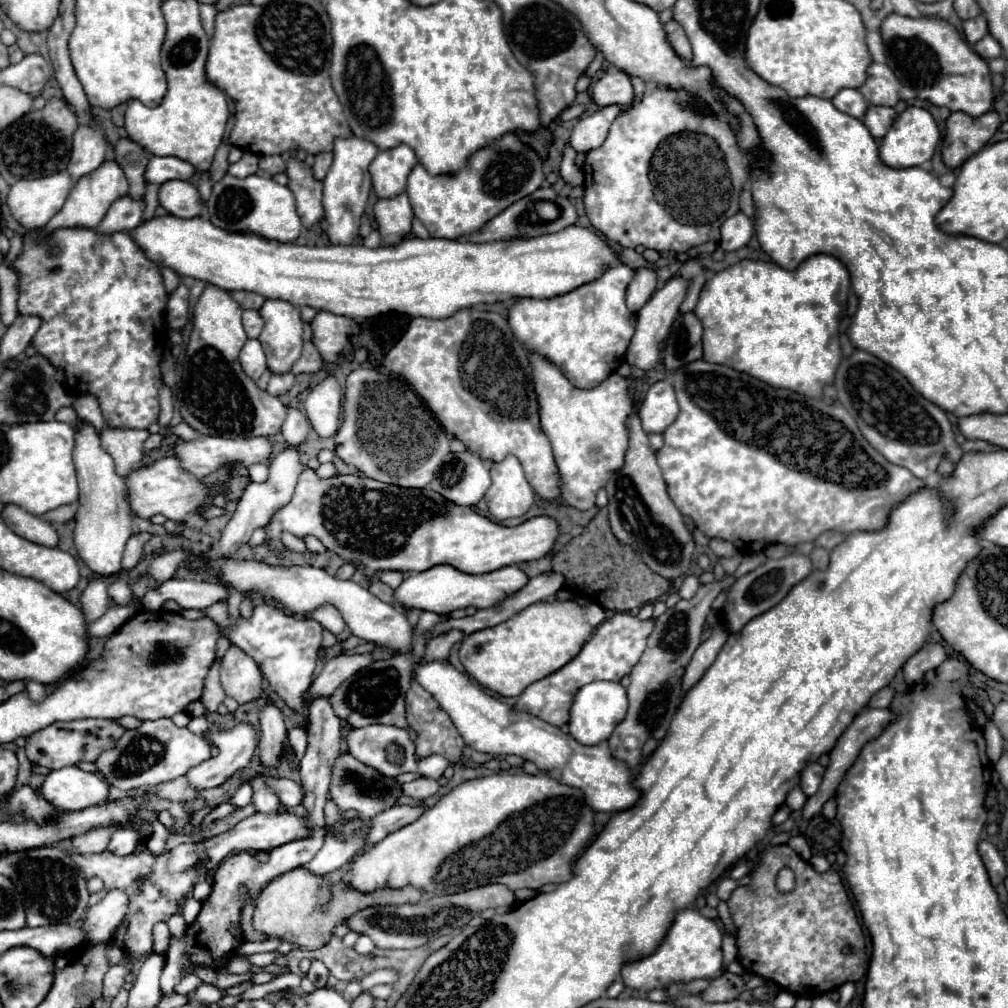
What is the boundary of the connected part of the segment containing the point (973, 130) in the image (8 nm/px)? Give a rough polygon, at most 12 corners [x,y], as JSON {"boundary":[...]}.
{"boundary":[[1000,116],[946,120],[942,160],[956,170],[998,130]]}

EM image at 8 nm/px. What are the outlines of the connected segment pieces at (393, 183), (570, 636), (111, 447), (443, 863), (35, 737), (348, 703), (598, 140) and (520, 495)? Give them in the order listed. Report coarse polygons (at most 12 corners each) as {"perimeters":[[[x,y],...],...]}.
{"perimeters":[[[400,144],[370,164],[378,198],[406,190],[416,154]],[[536,602],[466,636],[460,662],[520,696],[576,658],[600,604]],[[104,426],[100,440],[116,472],[142,464],[148,430]],[[548,774],[460,784],[346,884],[566,882],[592,832]],[[118,720],[54,722],[26,740],[48,770],[96,762],[128,728]],[[422,612],[412,650],[374,662],[330,696],[352,728],[408,728],[404,696],[426,634],[446,616]],[[606,106],[582,118],[570,146],[580,154],[600,148],[612,122],[628,108]],[[520,460],[492,464],[484,496],[496,520],[524,516],[534,492]]]}

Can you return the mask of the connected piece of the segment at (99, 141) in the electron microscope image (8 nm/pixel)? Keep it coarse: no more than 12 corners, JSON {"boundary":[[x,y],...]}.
{"boundary":[[100,124],[78,126],[68,174],[78,182],[100,168],[106,138]]}

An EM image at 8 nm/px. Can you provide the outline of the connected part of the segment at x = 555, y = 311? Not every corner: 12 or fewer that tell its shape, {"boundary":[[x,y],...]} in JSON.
{"boundary":[[634,270],[548,300],[520,298],[510,328],[572,386],[622,362],[636,314]]}

